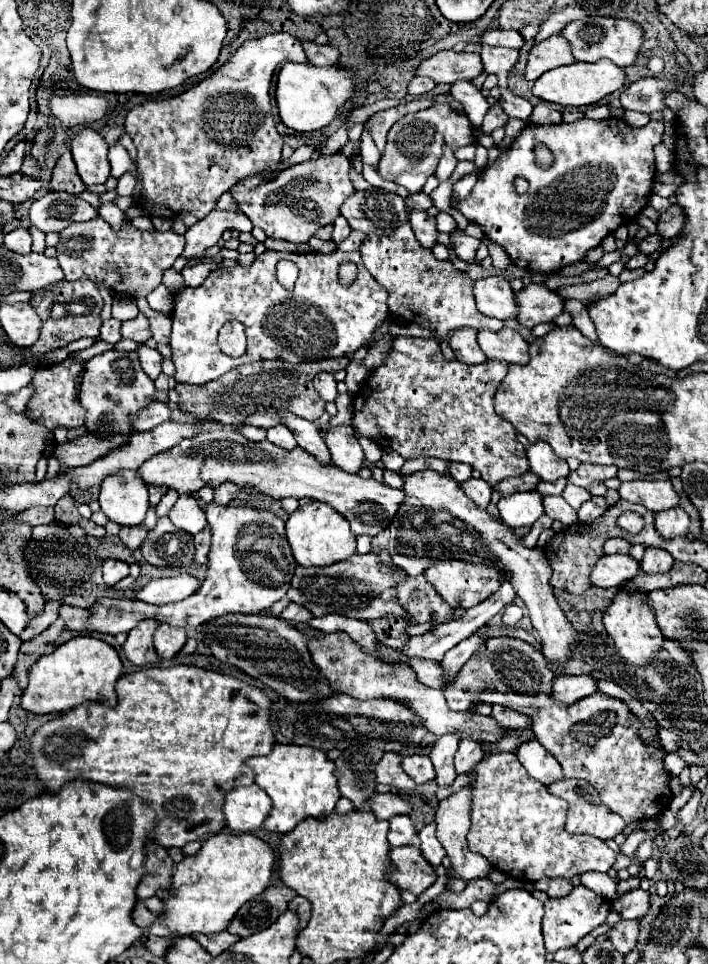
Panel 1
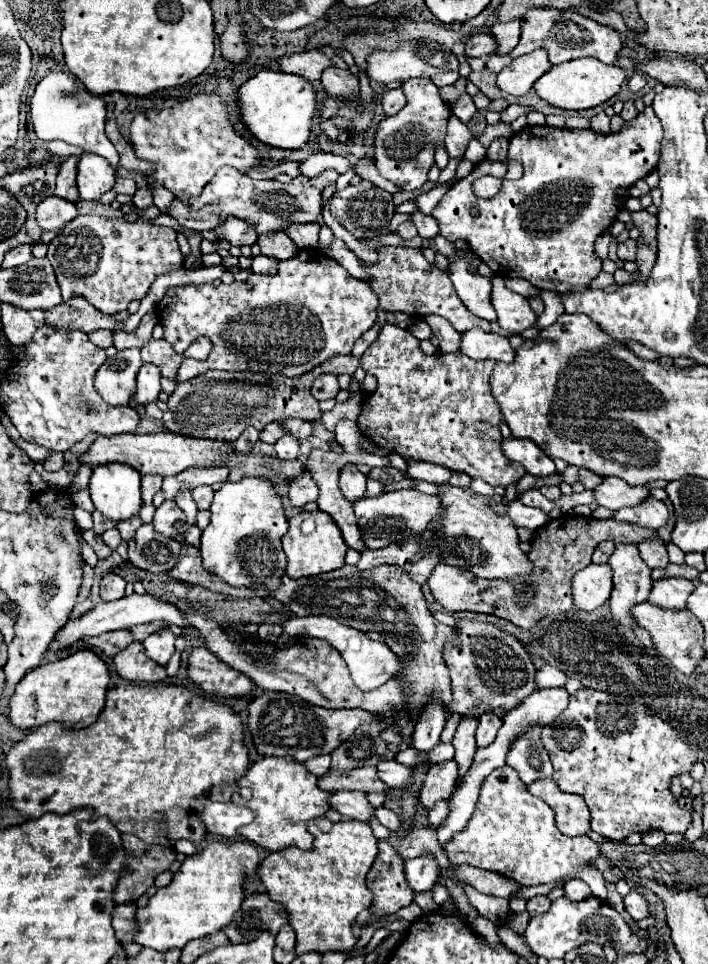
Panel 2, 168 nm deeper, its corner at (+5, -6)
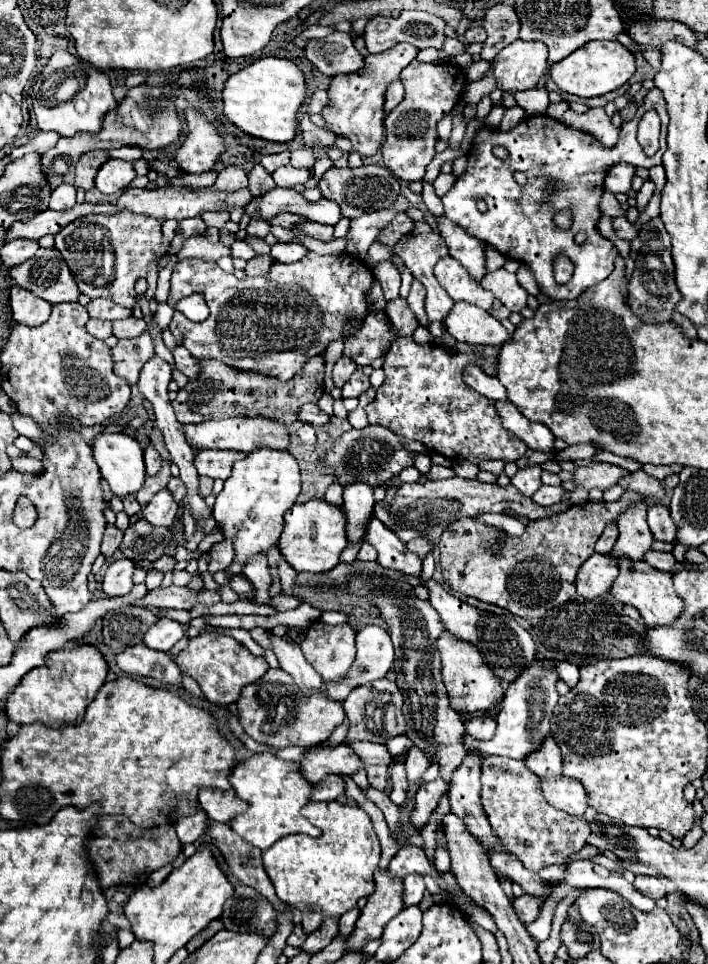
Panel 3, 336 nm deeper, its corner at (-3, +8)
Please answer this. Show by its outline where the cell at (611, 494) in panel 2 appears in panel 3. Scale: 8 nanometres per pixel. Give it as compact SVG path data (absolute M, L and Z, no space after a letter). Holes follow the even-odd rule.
M592 462L586 466L578 466L572 470L572 482L576 484L576 488L570 492L570 502L572 504L584 504L584 490L592 490L592 488L600 488L600 490L608 490L610 486L614 486L622 476L626 476L628 472L612 466L612 464L602 464L602 462Z

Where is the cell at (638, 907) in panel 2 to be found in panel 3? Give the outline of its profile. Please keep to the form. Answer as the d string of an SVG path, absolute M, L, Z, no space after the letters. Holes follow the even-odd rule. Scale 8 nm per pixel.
M636 875L633 884L645 896L658 900L665 897L668 892L664 880L666 879L656 876Z

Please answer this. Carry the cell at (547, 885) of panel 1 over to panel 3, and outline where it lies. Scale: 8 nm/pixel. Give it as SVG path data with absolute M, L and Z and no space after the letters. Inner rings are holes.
M522 894L520 898L514 898L512 908L514 908L514 912L518 914L518 918L524 926L532 924L538 918L538 912L540 912L538 902L534 902L534 898L528 898L528 894Z

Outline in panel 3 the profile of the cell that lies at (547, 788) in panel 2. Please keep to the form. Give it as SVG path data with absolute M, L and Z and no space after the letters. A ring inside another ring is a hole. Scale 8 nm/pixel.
M548 736L538 750L526 756L524 764L540 778L540 788L550 806L566 810L572 816L582 816L588 808L586 790L580 782L562 776L562 754L554 738Z

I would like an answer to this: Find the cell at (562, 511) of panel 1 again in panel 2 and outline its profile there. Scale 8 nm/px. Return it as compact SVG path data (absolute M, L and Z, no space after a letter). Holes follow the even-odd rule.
M530 490L530 492L524 492L520 496L520 500L526 504L526 506L532 506L532 508L540 508L544 510L546 514L552 510L552 502L540 494L540 490Z

